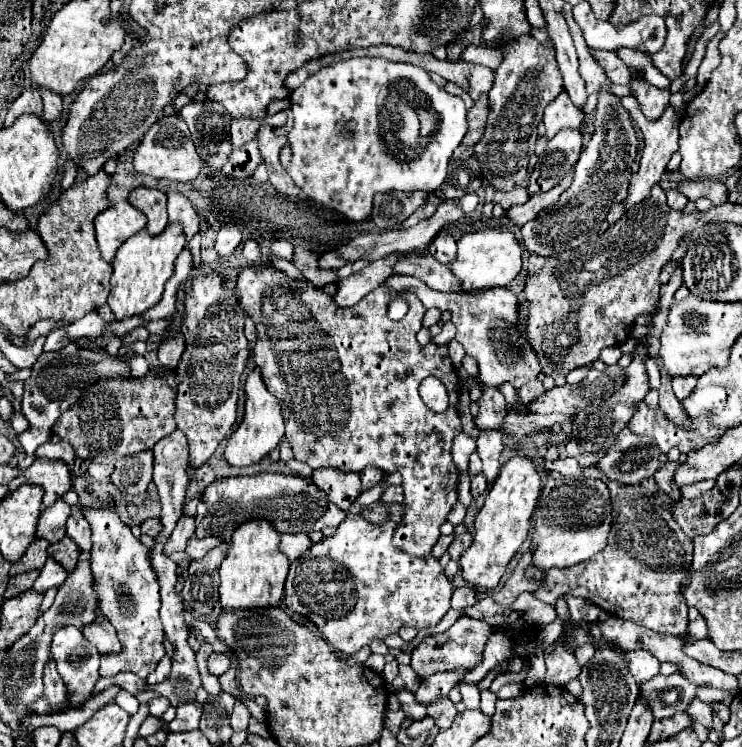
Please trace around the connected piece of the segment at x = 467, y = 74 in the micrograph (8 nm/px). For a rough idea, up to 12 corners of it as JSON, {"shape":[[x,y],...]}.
{"shape":[[401,54],[401,60],[459,84],[473,100],[491,90],[491,68],[433,54]]}

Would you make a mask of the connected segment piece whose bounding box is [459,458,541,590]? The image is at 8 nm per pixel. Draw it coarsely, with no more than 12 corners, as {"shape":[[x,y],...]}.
{"shape":[[509,458],[475,518],[463,578],[497,588],[541,492],[531,458]]}

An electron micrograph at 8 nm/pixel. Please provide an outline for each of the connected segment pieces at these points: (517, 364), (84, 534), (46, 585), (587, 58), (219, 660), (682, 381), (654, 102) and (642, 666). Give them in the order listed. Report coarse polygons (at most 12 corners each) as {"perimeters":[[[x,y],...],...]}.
{"perimeters":[[[415,276],[385,286],[449,310],[455,340],[485,386],[515,388],[541,372],[517,334],[507,288],[439,292]],[[75,510],[67,520],[67,536],[89,552],[91,528]],[[53,558],[45,562],[33,588],[43,594],[67,578]],[[565,8],[588,94],[610,91],[612,83],[591,56],[583,30]],[[223,652],[209,656],[209,672],[221,676],[229,670],[229,658]],[[693,376],[675,378],[673,390],[679,400],[691,394]],[[631,82],[633,96],[647,120],[659,120],[669,106],[671,92]],[[643,650],[625,652],[627,668],[639,682],[659,674],[661,664]]]}

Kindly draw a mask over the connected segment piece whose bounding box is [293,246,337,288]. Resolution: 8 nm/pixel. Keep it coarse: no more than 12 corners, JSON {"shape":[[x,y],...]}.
{"shape":[[295,246],[293,264],[317,288],[337,282],[335,272],[317,268],[319,254]]}

